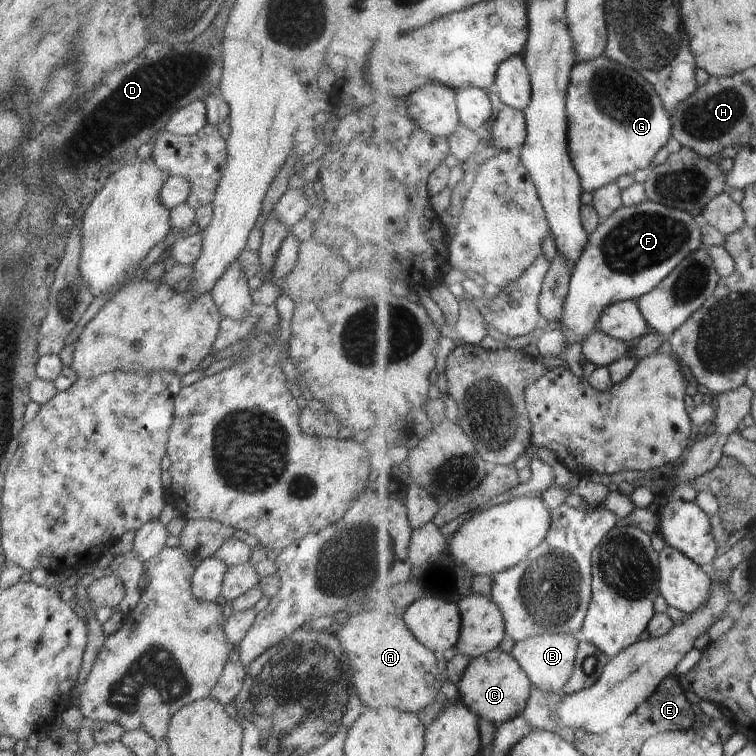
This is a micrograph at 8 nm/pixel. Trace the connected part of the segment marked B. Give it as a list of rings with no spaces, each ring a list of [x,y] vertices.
[[[544,634],[532,636],[528,640],[517,641],[512,654],[523,665],[534,685],[544,692],[556,693],[565,690],[576,672],[576,661],[582,637],[575,634]]]

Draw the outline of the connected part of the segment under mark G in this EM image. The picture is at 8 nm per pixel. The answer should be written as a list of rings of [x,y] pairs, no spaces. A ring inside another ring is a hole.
[[[605,54],[590,62],[579,62],[572,75],[567,107],[571,121],[571,153],[576,170],[583,180],[586,192],[592,195],[604,186],[615,183],[624,174],[635,174],[640,170],[650,171],[654,157],[673,138],[673,118],[664,106],[663,96],[655,84],[641,70],[624,66]]]

